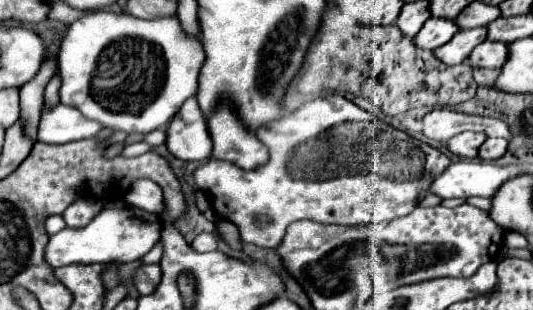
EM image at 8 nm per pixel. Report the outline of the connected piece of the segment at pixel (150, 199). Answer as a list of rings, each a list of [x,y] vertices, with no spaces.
[[[148,179],[136,181],[136,185],[132,185],[132,189],[128,191],[126,201],[132,207],[144,209],[148,213],[160,213],[160,209],[164,209],[164,197],[160,193],[160,187],[156,183],[150,183]]]

